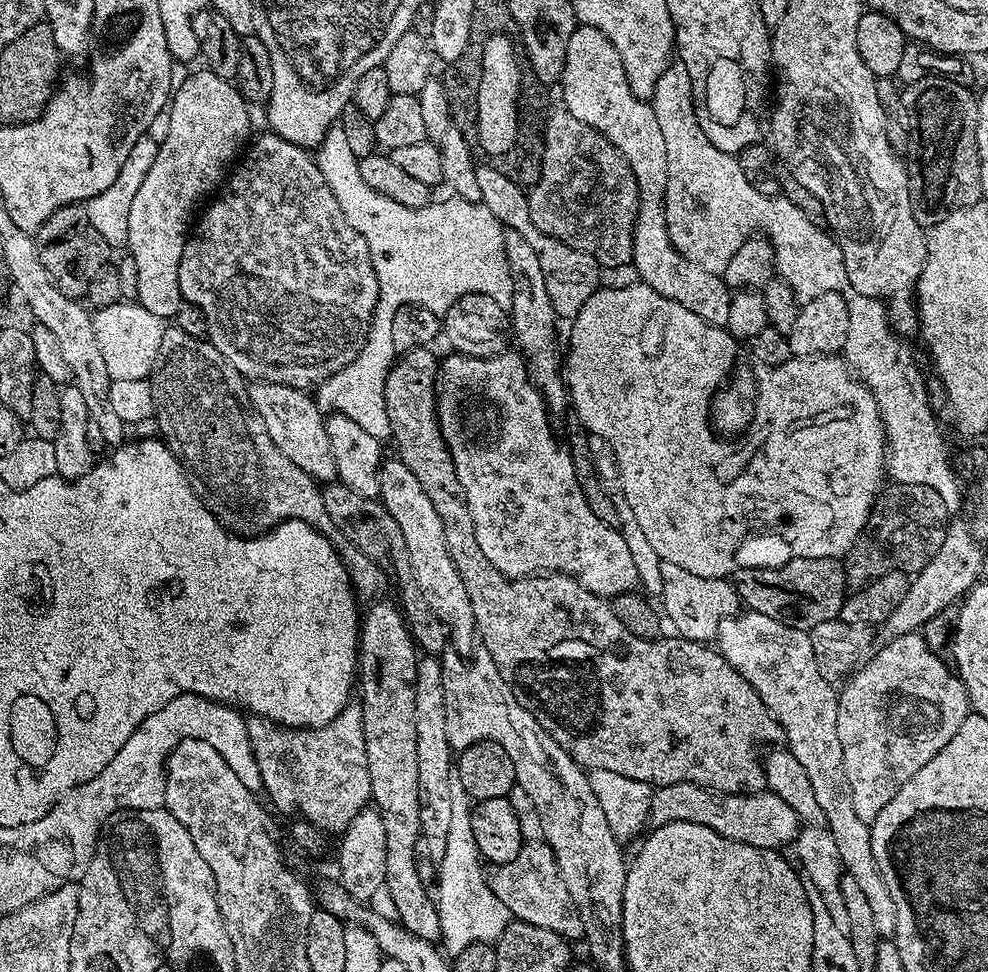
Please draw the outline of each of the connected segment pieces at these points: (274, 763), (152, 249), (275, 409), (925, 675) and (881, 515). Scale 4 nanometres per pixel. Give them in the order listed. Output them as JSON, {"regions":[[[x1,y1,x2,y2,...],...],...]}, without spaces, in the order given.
{"regions":[[[350,702,338,715,321,728,286,728,267,720,265,716,249,715,246,720,248,738,258,762,258,774,262,776,263,795,272,799,272,804,280,812,300,811,305,821,317,832,342,834,354,822,354,818,363,808,369,807,372,799,370,774,366,767,364,753,364,727,362,726,362,710,359,703]],[[193,71,178,92,171,95,166,109,169,114,168,125,158,140,160,149,146,178,142,178,142,186,138,186,138,194,134,194,134,202,130,206,130,230,126,248,138,266,136,300,146,310,150,310,150,314,165,318,175,317,182,303,178,266,182,262,184,244,190,235,190,225,201,207,200,199,208,195,211,197,223,185,238,153,249,143,254,132,248,116,250,106,240,95,235,83,218,78,218,74,210,71,199,71]],[[256,382,248,388,247,401,260,415,261,422,266,426,266,434,270,434,274,446,278,446,278,450,282,450,282,454,286,454,286,458,290,458,290,462,294,462,294,466,298,466,298,470,302,470,317,482,332,482,337,479,337,475,334,454,330,454,330,438,324,429,326,416,321,405,313,397,312,401,308,395,309,393,302,388,291,388,285,384]],[[911,632,902,638,887,641,883,647,884,649,880,653,877,651,871,657,872,665,862,669,861,672,859,669,843,685,843,687,845,686,844,692,842,688,838,696,840,701,838,706,838,742,842,742,842,762,846,766,846,782,850,782,850,794,854,798,854,811,858,813,858,818,862,818,866,822,878,818,882,806,889,804,894,798,894,794,898,794,898,790,902,790,902,786,906,786,906,782,910,782,910,778,914,778,914,774,918,774,918,770,922,770,922,766,926,766,926,762,930,762,930,758,934,758,934,754,938,754,938,750,942,750,942,746,946,746,946,742,950,742,950,738,954,738,954,734,958,734,958,726,962,726,964,719,970,715,968,692,964,688,964,683,949,665,949,669,944,665,945,661,941,657,935,656,930,650,930,646,926,646,920,632]],[[893,483,885,487,872,508,872,517,868,519,864,535,843,561,849,589,864,588,882,578,882,574,921,572,926,562,930,562,942,547,950,523,948,512,950,506,942,494,938,494,938,490,930,490,930,486]]]}

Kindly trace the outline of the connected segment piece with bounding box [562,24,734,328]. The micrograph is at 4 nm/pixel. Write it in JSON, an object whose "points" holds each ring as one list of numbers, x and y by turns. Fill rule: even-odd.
{"points":[[580,24,574,34,570,34,570,46,566,54,566,66,562,77,564,84,563,107,574,118,582,118,594,126,626,158,634,178,638,182,640,209,636,215,636,229,632,235,631,267,643,283,648,284,658,294,694,310,698,318,710,322,719,328,725,327,730,318,730,302,734,292,724,283,723,275,702,270,694,262,687,260,668,237,666,218,664,217,664,195,668,171,666,170,666,142,662,139,662,126,654,118,651,103,639,100,630,88,626,70,618,50,602,34,590,26],[644,228,652,228,644,232]]}

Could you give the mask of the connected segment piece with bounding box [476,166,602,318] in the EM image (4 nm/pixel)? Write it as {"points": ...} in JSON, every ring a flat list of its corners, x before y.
{"points":[[477,167,476,177,478,178,478,190,480,191,479,203,484,204,498,218,505,229,522,234,526,242,530,242,534,254,538,254,538,262,542,265,542,274,546,282,546,294,550,294,550,302,554,306,557,317,571,318,586,306,586,298,596,293,601,287,602,269,596,259,590,254,578,251,577,248,566,246,538,230,534,222,530,222,530,210,528,209,528,197,525,189,515,184,506,174,502,174,499,167,484,168]]}

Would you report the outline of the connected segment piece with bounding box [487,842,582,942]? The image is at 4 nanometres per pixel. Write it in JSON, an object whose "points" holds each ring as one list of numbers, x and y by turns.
{"points":[[543,842,525,843,518,858,512,864,498,864,491,869,487,877,490,890,506,906,509,917,521,920,534,926,542,926,546,930,554,930,569,942,581,939,580,915,572,905,570,894,560,877,552,847]]}

